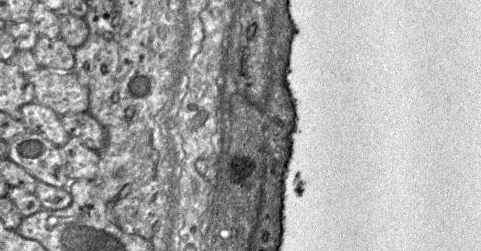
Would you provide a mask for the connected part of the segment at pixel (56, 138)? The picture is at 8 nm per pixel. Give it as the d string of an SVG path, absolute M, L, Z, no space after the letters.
M35 101L21 108L22 121L30 132L37 132L62 147L62 137L67 130L62 123L62 115Z

